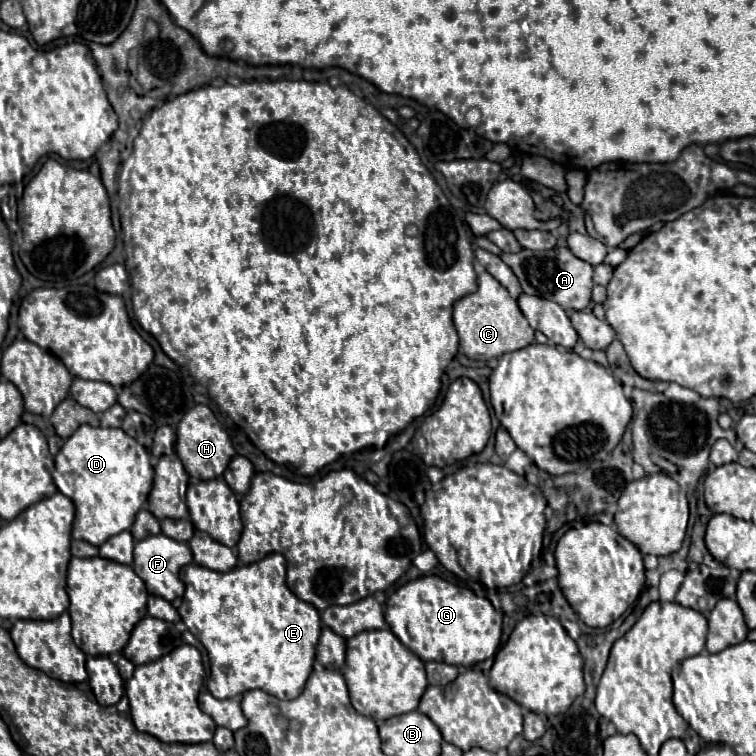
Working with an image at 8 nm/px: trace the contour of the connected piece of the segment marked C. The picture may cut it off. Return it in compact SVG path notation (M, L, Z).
M489 272L479 274L477 292L461 298L455 304L453 322L459 334L461 350L471 360L499 358L505 352L513 352L513 350L529 346L535 338L533 328L529 326L527 318L517 306L517 300L513 300L509 292Z

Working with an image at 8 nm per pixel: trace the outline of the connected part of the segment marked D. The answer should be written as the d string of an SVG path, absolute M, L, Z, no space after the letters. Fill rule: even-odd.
M89 424L79 426L75 434L67 438L63 448L55 456L54 462L53 481L58 491L70 498L75 506L73 538L85 540L93 546L101 546L107 538L131 528L137 512L147 502L155 476L149 452L135 438L127 436L121 428L101 428L101 426L95 428Z

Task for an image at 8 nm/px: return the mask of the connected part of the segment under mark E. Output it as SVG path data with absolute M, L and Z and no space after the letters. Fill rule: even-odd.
M267 554L259 562L237 566L229 572L215 572L199 564L189 564L181 570L185 594L183 604L179 606L179 616L209 654L211 676L207 688L215 698L233 698L253 688L259 688L279 700L291 700L301 694L307 676L313 670L321 618L313 604L299 600L287 588L285 570L283 554Z

